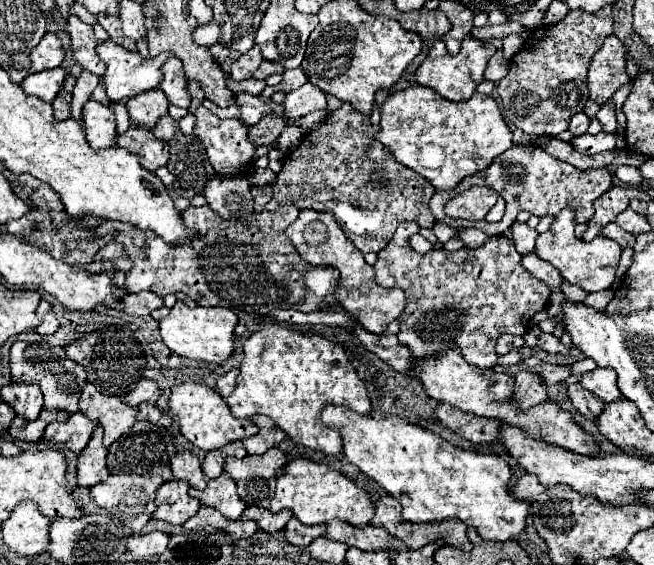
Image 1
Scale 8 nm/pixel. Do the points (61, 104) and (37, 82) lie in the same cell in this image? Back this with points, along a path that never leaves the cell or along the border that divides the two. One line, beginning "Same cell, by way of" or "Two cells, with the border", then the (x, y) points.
Two cells, with the border (51, 103), (59, 95), (60, 89), (62, 88), (64, 79), (67, 77), (67, 75)

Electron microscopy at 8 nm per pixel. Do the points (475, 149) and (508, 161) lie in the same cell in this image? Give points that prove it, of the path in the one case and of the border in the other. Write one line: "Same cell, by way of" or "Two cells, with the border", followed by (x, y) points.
Two cells, with the border (437, 190), (453, 191), (466, 177), (485, 171), (498, 155), (510, 149), (513, 144)

